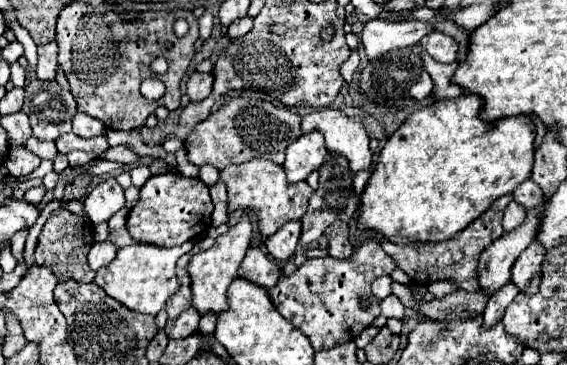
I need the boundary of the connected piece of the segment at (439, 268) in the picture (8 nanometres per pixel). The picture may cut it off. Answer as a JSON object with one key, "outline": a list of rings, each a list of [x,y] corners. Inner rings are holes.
{"outline":[[[513,194],[501,196],[499,200],[495,200],[491,204],[491,208],[477,218],[471,226],[467,226],[465,230],[461,230],[459,234],[455,234],[453,238],[445,240],[445,242],[411,242],[405,246],[393,244],[389,240],[381,240],[383,250],[397,262],[397,266],[415,282],[415,284],[429,284],[435,280],[443,280],[443,278],[453,278],[457,282],[459,288],[467,290],[467,292],[477,292],[479,290],[479,278],[477,278],[477,262],[481,252],[503,234],[501,228],[501,218],[503,218],[503,210],[505,206],[513,200]]]}

